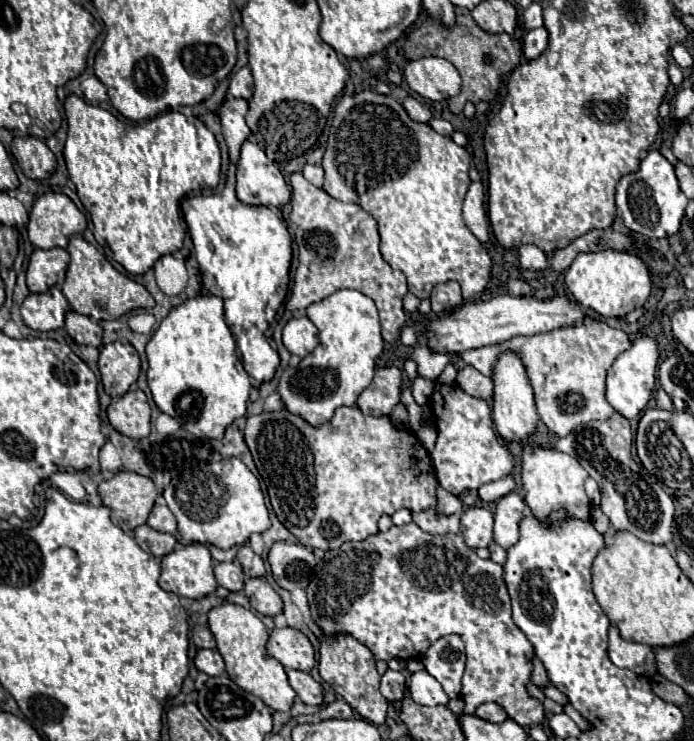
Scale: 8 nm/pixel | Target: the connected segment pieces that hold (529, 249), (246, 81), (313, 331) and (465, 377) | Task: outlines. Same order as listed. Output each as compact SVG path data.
M522 245L518 248L518 254L520 266L524 269L532 270L532 268L536 268L546 271L550 267L546 255L534 245Z
M242 67L238 73L230 77L230 93L234 97L250 99L252 91L254 91L254 83L252 83L252 73L248 67Z
M294 317L282 331L284 347L298 357L306 357L318 345L318 329L308 317Z
M466 365L458 371L458 377L456 377L456 383L472 397L478 397L478 399L484 399L484 401L490 401L492 395L494 395L494 383L490 377L484 377L480 371L476 371L474 367Z

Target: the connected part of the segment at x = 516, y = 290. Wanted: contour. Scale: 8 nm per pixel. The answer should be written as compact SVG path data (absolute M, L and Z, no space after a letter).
M522 279L508 281L508 289L510 289L510 295L530 295L532 293L532 287Z

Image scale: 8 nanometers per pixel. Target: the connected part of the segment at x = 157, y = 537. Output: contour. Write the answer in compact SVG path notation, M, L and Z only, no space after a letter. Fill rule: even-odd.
M140 525L138 529L134 529L134 539L146 553L152 553L154 557L164 557L176 547L174 535L160 533L148 525Z

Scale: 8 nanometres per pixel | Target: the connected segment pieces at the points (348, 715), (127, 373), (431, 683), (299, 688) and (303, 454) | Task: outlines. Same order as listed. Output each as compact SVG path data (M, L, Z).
M336 699L320 709L320 719L352 719L354 711L344 699Z
M114 341L100 349L98 369L104 391L112 399L118 399L130 389L132 383L136 383L140 373L140 357L130 343Z
M416 671L412 675L408 691L418 705L428 705L428 707L448 705L448 695L444 693L442 685L438 685L438 681L426 671Z
M286 669L288 681L296 695L306 703L306 705L320 705L322 703L322 687L312 679L310 673L296 671L296 669Z
M340 407L330 425L318 429L288 411L252 415L244 427L244 441L262 475L272 509L280 523L306 547L338 549L346 541L364 541L378 533L378 519L406 507L424 511L436 505L436 475L422 443L408 429L396 429L388 417L364 415L358 407Z

